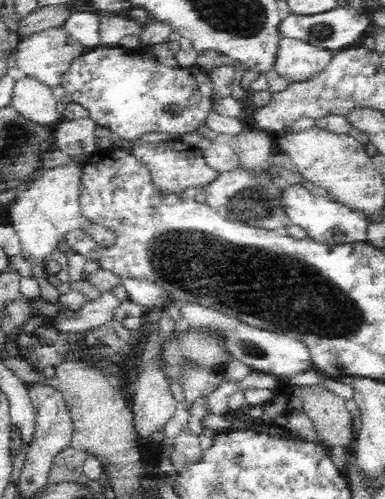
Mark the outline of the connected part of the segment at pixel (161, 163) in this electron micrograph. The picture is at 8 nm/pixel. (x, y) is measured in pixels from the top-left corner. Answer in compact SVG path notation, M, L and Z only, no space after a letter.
M135 143L131 154L150 171L154 184L163 193L182 194L188 187L203 188L221 177L221 171L206 164L202 152L203 150L198 146L188 151L162 151L156 147L156 143Z

